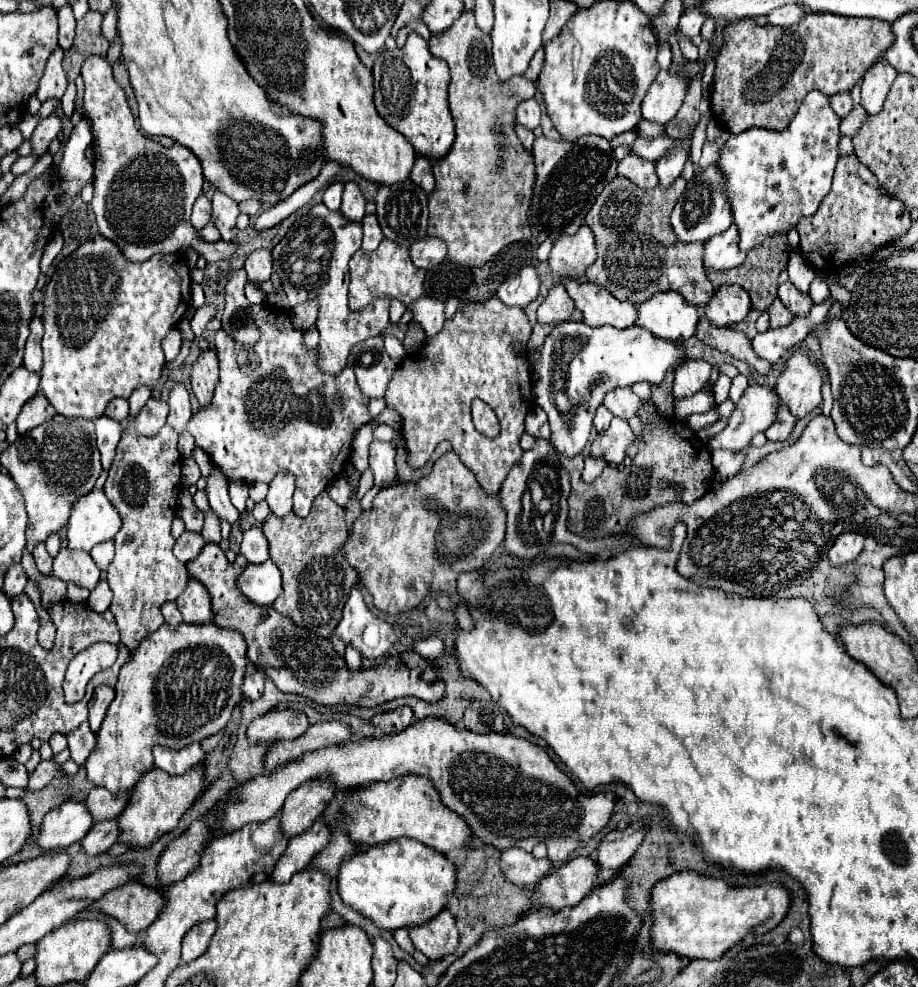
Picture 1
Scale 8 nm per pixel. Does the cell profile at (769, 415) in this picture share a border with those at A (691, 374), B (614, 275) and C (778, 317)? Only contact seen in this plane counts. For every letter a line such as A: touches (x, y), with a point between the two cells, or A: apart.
A: apart
B: apart
C: apart

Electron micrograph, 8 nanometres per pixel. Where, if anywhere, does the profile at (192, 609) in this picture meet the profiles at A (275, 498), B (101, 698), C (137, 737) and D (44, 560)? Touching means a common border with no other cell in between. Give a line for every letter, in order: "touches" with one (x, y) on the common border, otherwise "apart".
A: apart
B: apart
C: touches (197, 624)
D: apart

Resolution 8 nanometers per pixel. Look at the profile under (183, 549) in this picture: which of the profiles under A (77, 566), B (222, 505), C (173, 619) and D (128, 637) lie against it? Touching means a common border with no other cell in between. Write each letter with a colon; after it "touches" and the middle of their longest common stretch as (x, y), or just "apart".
A: apart
B: apart
C: apart
D: touches (175, 555)

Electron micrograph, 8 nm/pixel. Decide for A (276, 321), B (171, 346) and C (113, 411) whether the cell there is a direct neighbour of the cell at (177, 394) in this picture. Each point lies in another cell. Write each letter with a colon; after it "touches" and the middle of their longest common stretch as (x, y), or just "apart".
A: touches (188, 423)
B: apart
C: apart

